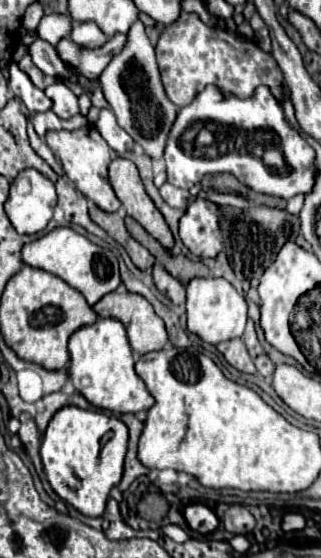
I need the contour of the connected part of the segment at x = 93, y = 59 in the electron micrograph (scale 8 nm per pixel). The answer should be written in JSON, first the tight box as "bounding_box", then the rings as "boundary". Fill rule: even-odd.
{"bounding_box":[57,34,127,80],"boundary":[[[117,34],[111,40],[107,40],[101,48],[87,50],[87,48],[77,48],[77,44],[73,44],[69,40],[69,36],[65,36],[57,44],[57,52],[59,52],[61,60],[65,60],[67,64],[73,66],[73,72],[77,72],[83,78],[97,80],[97,76],[109,64],[109,58],[119,54],[125,44],[127,44],[127,36],[125,34]]]}

